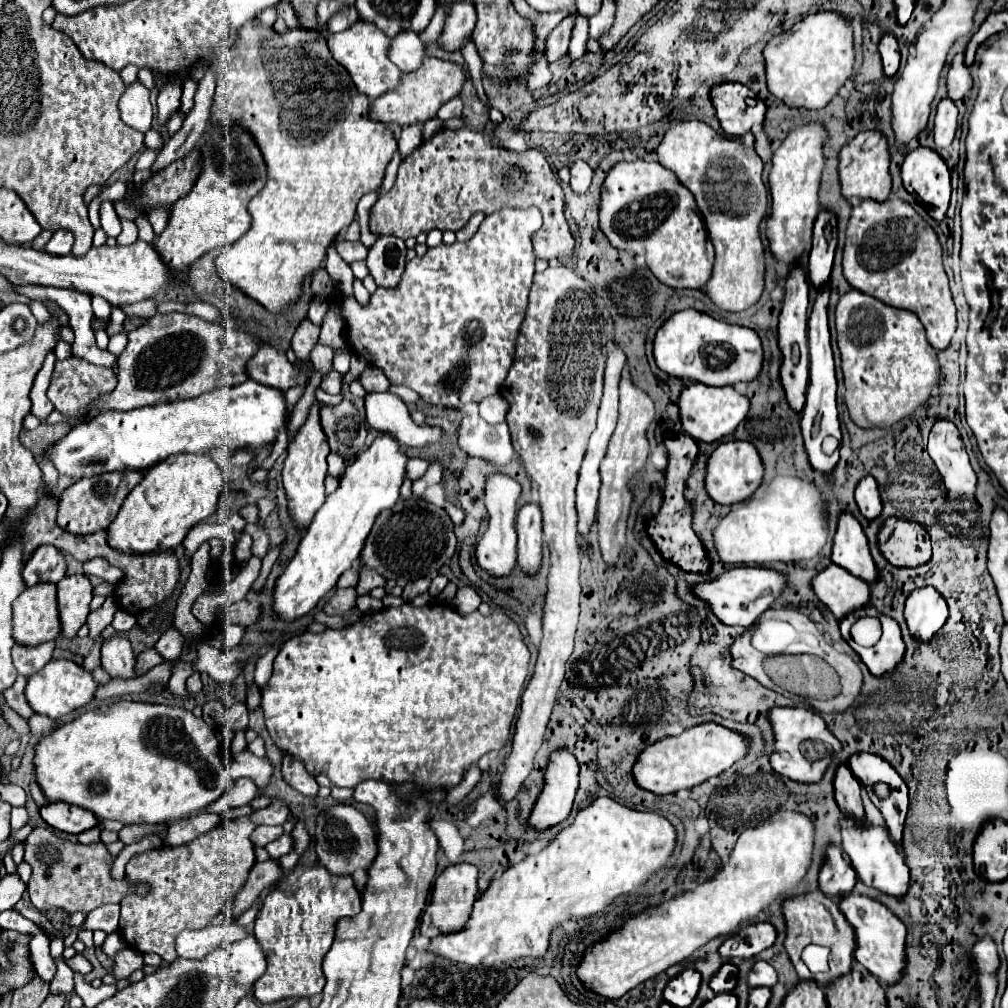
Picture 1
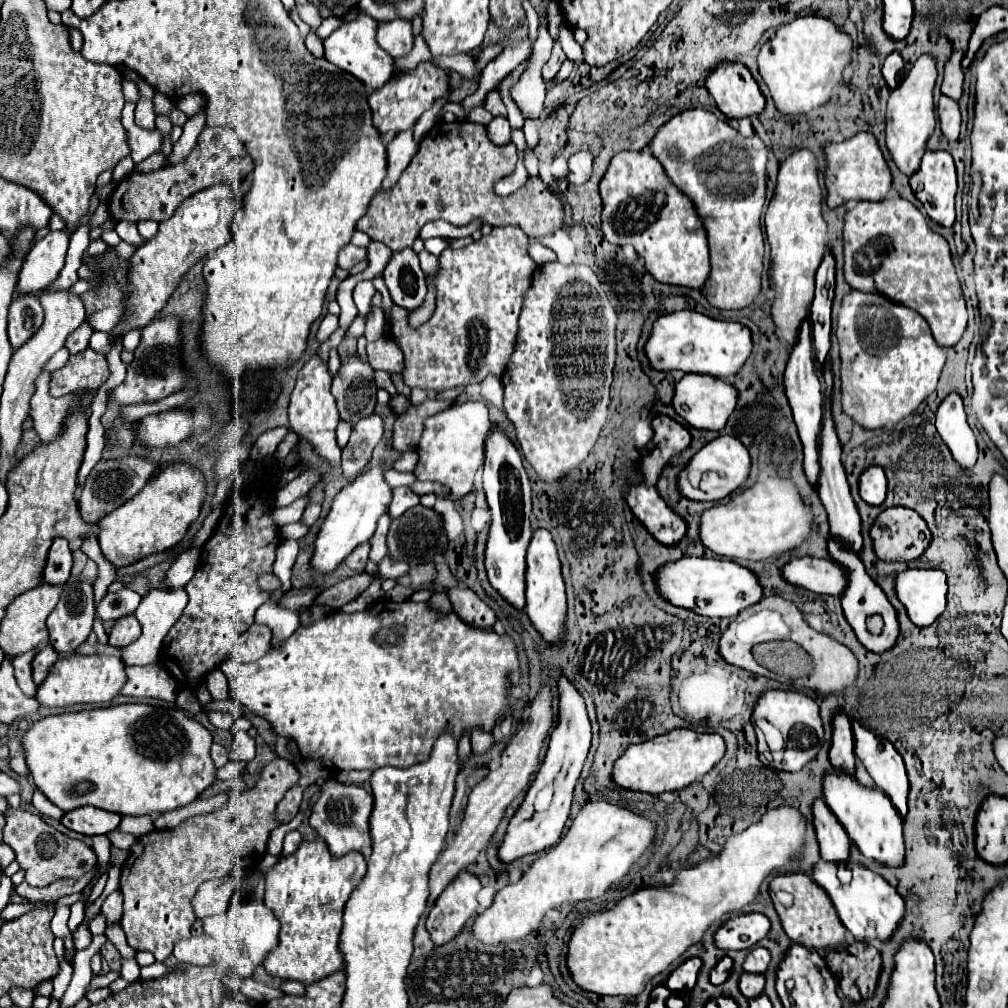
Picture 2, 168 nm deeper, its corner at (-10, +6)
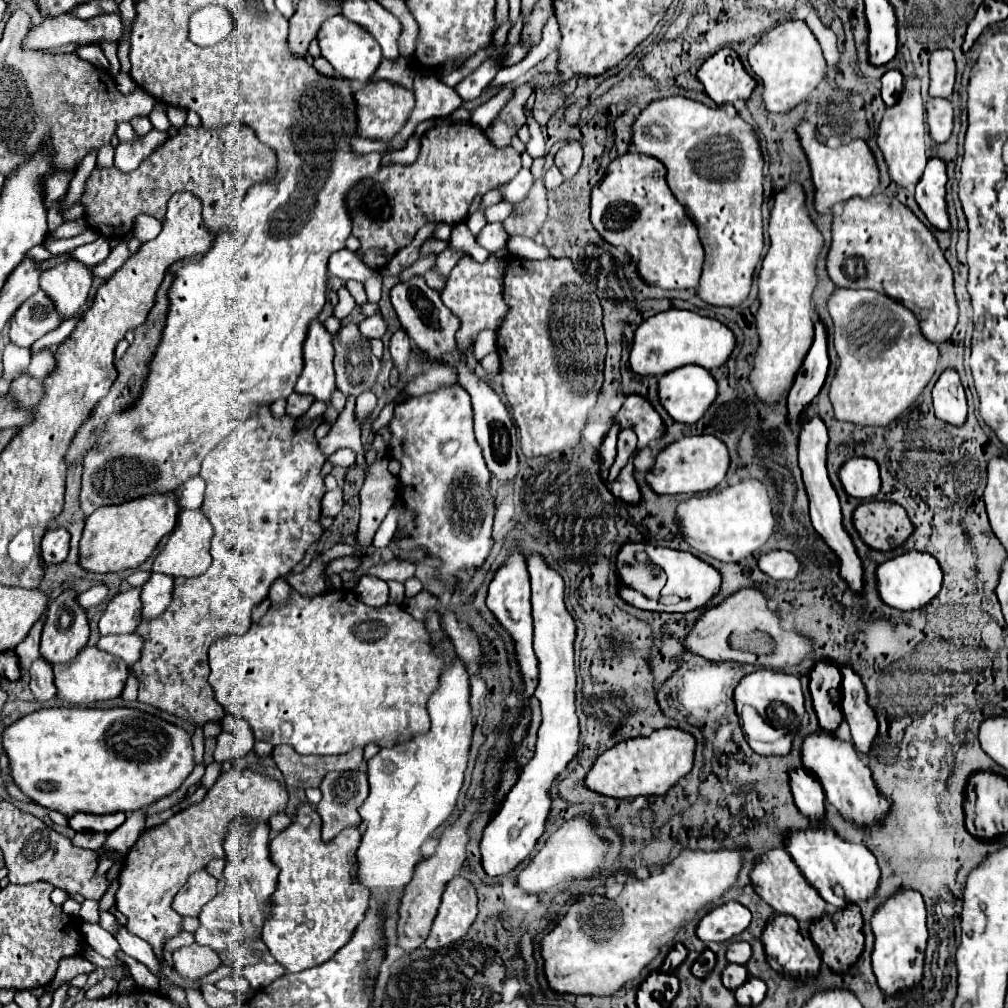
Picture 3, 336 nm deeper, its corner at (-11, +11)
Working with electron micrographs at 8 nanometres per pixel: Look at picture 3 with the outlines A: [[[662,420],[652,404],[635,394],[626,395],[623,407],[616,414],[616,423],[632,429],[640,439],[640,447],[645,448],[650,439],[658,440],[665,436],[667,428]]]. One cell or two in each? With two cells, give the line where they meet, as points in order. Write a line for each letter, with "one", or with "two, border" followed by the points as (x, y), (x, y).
A: one

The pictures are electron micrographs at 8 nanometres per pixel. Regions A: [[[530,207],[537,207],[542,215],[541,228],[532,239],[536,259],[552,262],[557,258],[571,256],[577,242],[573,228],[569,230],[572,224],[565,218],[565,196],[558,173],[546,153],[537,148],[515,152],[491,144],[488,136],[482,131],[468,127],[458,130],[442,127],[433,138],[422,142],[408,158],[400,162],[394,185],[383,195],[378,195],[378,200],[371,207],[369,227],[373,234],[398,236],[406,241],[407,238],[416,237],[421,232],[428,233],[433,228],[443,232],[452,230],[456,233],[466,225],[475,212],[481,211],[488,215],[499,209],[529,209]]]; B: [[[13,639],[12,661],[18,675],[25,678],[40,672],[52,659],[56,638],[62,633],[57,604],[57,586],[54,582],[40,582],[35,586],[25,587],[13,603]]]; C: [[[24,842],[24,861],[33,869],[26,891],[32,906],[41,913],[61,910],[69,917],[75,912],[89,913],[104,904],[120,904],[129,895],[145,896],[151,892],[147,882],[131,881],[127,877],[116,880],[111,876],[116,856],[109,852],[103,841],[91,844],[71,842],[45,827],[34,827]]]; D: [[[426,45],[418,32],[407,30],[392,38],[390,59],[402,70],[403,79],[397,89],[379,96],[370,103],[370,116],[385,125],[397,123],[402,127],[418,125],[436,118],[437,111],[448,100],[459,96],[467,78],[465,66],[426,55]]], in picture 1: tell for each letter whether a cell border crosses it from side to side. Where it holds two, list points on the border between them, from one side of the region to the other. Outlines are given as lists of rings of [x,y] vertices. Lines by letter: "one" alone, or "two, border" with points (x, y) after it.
A: one
B: two, border (52, 642), (42, 642), (35, 645), (15, 643)
C: one
D: two, border (426, 55), (420, 66), (413, 71), (404, 73)

